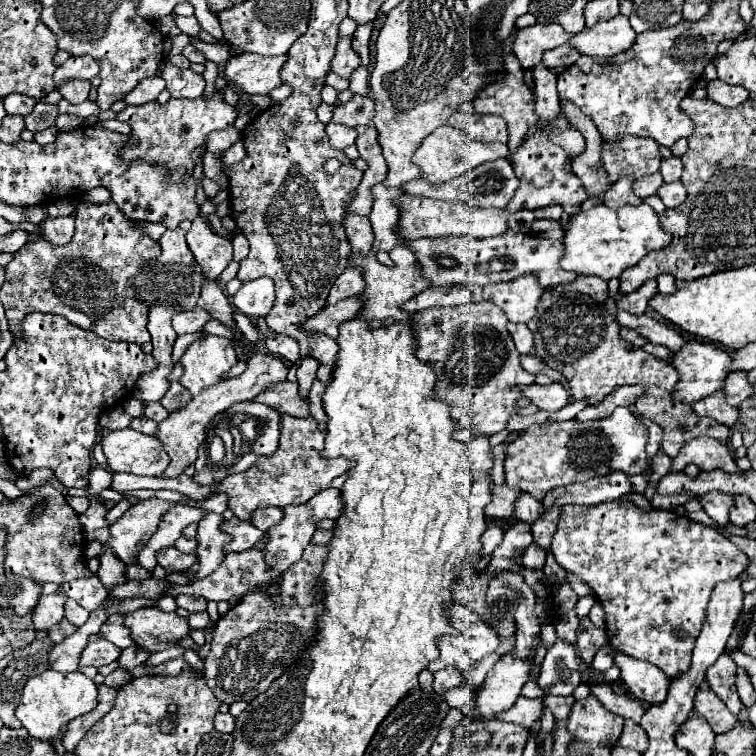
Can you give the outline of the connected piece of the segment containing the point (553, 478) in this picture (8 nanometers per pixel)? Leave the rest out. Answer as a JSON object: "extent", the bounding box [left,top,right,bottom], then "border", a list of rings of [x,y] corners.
{"extent":[505,408,649,500],"border":[[[615,408],[609,418],[595,422],[569,420],[551,426],[529,426],[505,450],[505,482],[543,500],[551,488],[605,476],[609,470],[619,470],[629,476],[643,474],[649,468],[645,442],[647,426],[629,408]]]}

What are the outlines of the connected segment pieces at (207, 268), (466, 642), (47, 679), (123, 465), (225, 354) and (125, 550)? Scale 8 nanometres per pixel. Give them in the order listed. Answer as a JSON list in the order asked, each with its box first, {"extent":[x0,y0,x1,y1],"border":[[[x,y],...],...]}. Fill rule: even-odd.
[{"extent":[187,216,233,280],"border":[[[197,216],[187,232],[187,244],[209,280],[215,280],[233,260],[233,246],[229,238],[217,236],[205,218]]]},{"extent":[429,602,499,672],"border":[[[453,602],[447,608],[447,618],[453,624],[453,628],[457,630],[457,634],[449,634],[449,636],[439,636],[437,638],[437,648],[439,648],[439,658],[435,662],[429,664],[429,672],[437,672],[439,668],[447,668],[447,666],[455,666],[457,670],[465,672],[469,670],[477,660],[481,660],[485,654],[495,652],[499,646],[499,638],[497,634],[467,606]]]},{"extent":[15,670,97,742],"border":[[[45,670],[43,674],[27,680],[15,716],[21,720],[29,736],[53,742],[59,736],[63,724],[91,712],[95,706],[97,706],[97,686],[91,678],[83,676],[79,670],[67,674],[57,670]]]},{"extent":[101,428,167,476],"border":[[[125,428],[109,432],[101,446],[111,472],[157,476],[163,468],[167,468],[167,454],[163,454],[163,446],[155,440],[155,436]]]},{"extent":[179,336,237,396],"border":[[[211,336],[195,340],[181,358],[183,376],[179,380],[191,396],[197,396],[203,388],[209,388],[221,380],[231,366],[237,364],[237,354],[229,338]]]},{"extent":[101,500,171,564],"border":[[[143,500],[129,508],[117,522],[109,526],[111,538],[101,544],[101,554],[111,550],[121,562],[135,564],[139,550],[147,544],[147,540],[157,532],[161,516],[171,508],[171,502],[163,500]]]}]

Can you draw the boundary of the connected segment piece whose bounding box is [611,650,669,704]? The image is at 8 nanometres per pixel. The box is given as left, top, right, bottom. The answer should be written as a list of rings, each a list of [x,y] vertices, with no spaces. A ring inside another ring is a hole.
[[[613,652],[615,664],[621,668],[621,680],[627,684],[629,692],[637,700],[645,700],[649,704],[663,704],[669,690],[669,678],[651,662],[631,660],[629,656]]]

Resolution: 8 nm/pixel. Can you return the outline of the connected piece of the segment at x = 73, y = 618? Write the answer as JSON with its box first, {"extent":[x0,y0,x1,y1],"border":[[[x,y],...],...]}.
{"extent":[65,600,89,626],"border":[[[67,600],[67,604],[65,604],[65,618],[73,624],[73,626],[83,626],[85,624],[85,620],[87,620],[87,616],[89,616],[89,612],[85,610],[85,608],[81,608],[75,600]]]}

